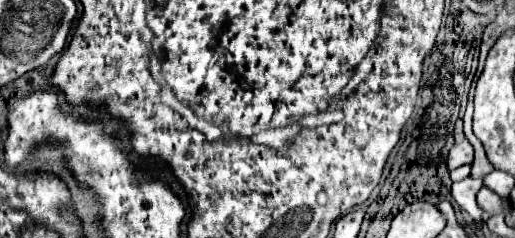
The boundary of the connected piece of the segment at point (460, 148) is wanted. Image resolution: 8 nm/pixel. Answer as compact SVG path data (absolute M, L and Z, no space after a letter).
M467 140L455 144L449 150L449 156L447 156L447 168L449 170L455 170L455 168L469 164L469 162L473 162L473 146Z

